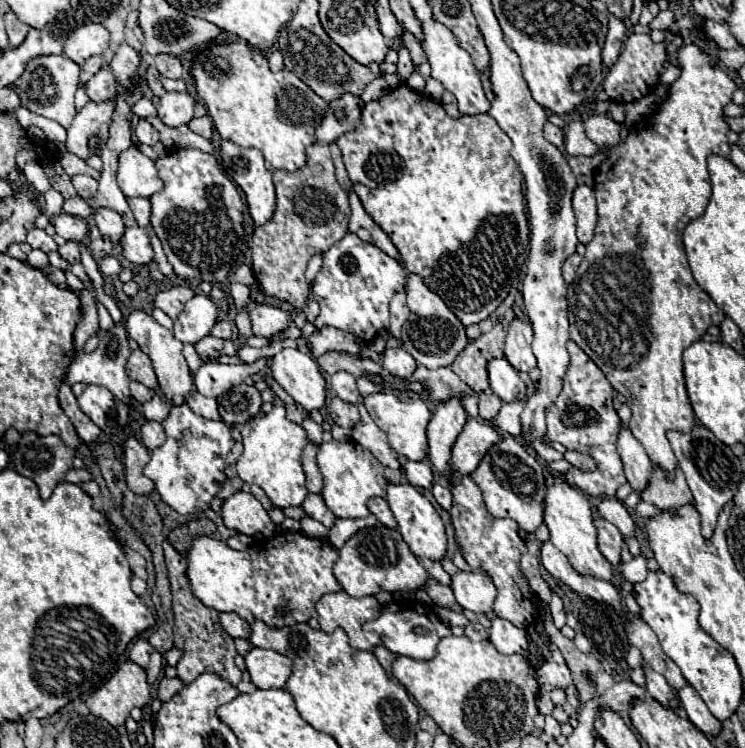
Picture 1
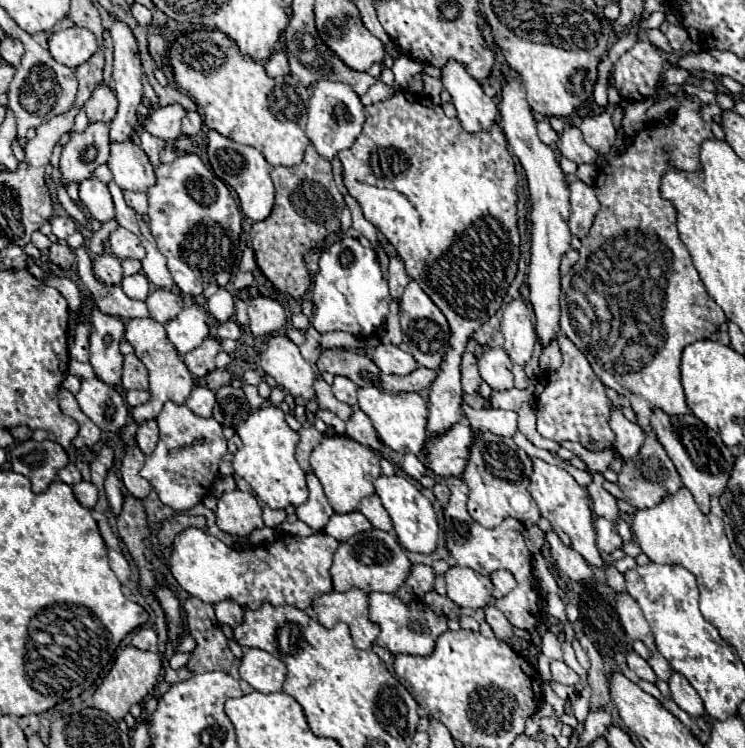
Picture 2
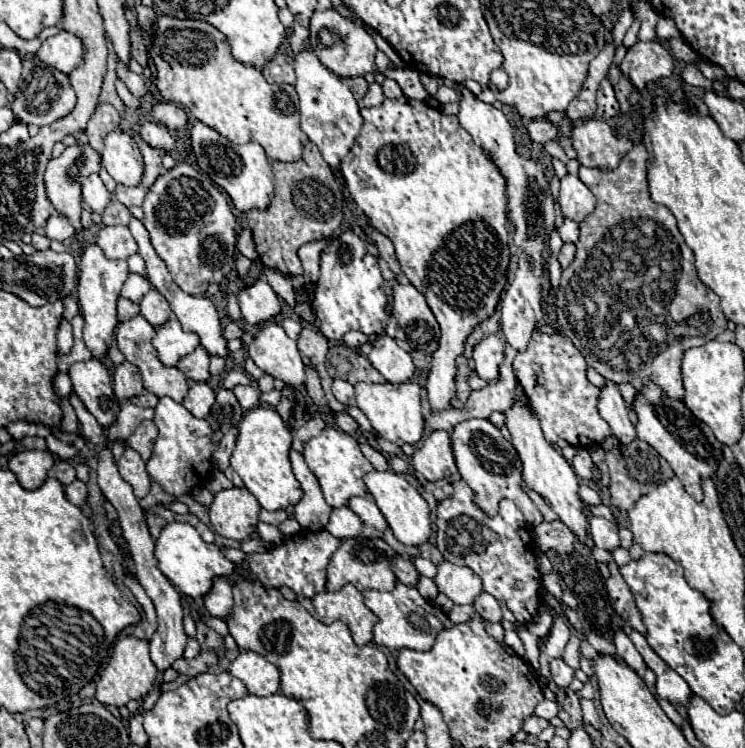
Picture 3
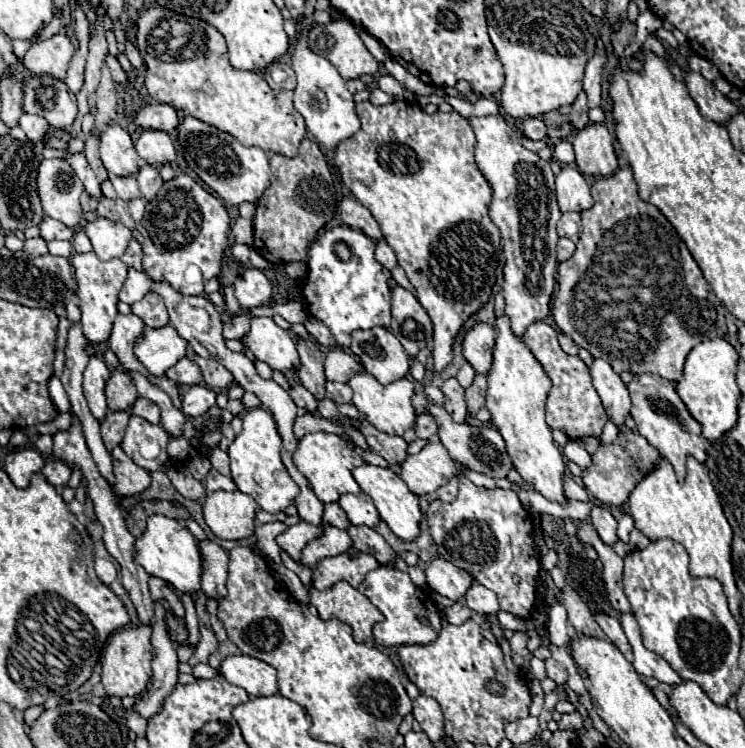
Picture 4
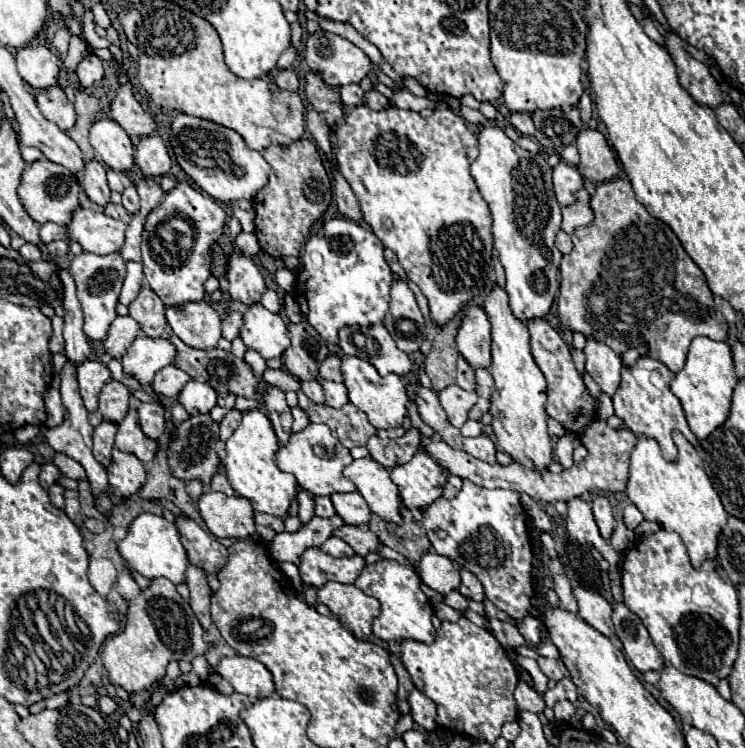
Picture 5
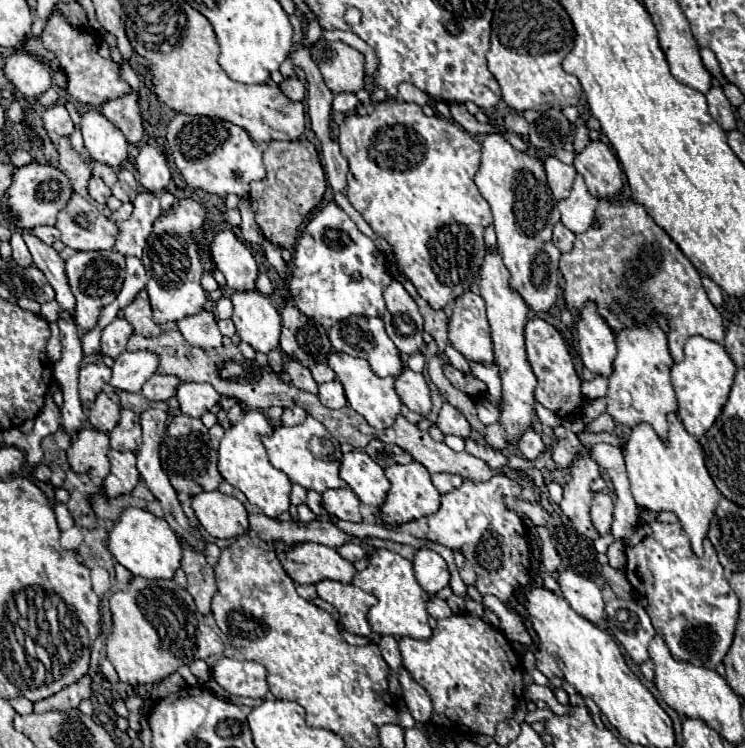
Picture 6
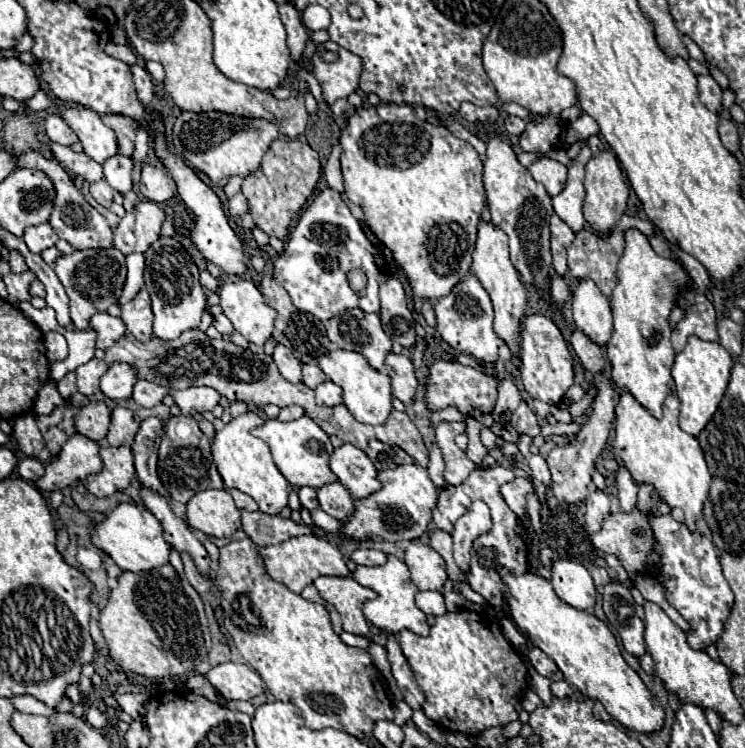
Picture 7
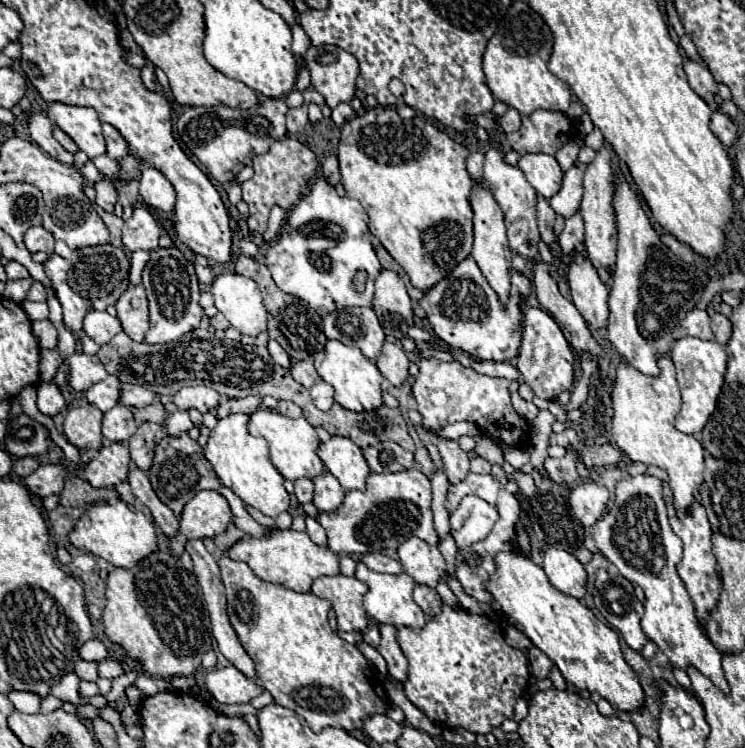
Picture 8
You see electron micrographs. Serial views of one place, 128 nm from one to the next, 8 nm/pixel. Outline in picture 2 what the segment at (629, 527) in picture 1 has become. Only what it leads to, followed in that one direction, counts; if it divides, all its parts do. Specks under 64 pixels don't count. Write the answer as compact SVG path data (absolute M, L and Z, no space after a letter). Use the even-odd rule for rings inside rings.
M591 473L591 476L593 481L588 486L588 492L590 492L594 514L602 516L610 522L616 522L620 518L620 512L618 512L614 496L603 488L603 482L605 481L603 475L601 473Z

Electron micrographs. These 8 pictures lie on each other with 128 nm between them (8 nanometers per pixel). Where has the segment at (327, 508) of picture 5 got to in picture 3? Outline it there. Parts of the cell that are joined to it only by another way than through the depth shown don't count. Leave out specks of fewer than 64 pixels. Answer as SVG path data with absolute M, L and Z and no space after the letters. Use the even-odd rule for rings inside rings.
M340 506L340 508L332 510L330 522L326 524L326 530L332 532L336 538L346 540L346 538L354 538L354 536L360 534L362 522L348 506Z

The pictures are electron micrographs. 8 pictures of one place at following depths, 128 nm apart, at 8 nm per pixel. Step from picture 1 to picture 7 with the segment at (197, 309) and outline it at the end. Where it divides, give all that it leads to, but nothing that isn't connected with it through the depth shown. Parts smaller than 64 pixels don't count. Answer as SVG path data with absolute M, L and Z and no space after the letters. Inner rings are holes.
M112 364L110 370L100 380L100 390L110 400L126 400L132 394L132 384L136 382L136 372L128 364Z

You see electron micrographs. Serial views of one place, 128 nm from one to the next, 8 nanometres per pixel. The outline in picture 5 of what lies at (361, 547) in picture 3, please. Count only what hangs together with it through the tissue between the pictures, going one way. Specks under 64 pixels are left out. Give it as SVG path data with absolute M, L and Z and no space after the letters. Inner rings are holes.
M308 548L298 562L300 578L314 588L330 580L342 582L342 584L354 584L354 580L360 576L364 566L366 564L362 556L334 558L326 554L322 548Z

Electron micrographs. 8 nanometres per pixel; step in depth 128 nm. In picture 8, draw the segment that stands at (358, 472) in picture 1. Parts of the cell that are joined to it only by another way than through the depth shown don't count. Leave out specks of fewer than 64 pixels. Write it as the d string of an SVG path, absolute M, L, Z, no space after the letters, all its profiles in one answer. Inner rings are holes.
M260 406L256 412L250 414L250 422L248 422L248 432L252 436L262 436L266 438L268 446L270 446L270 460L276 466L276 470L286 478L286 480L296 480L300 476L306 478L314 478L318 474L324 472L324 464L322 460L316 456L316 448L320 444L318 434L314 432L314 428L306 422L304 416L300 418L288 418L284 414L280 414L278 410L270 410Z

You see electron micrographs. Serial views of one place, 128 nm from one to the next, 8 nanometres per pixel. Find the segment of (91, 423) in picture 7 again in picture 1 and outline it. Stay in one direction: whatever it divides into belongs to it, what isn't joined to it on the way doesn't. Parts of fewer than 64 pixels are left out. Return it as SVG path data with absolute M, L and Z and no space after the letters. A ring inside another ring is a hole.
M134 350L130 354L128 364L126 364L126 372L128 372L130 380L136 380L136 382L140 382L152 390L158 388L158 380L156 380L156 374L152 370L152 364L142 350Z

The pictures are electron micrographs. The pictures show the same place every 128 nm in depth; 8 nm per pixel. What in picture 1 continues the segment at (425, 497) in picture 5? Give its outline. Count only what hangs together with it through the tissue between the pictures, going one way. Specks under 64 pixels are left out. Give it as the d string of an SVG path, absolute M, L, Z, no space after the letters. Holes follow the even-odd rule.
M468 418L462 432L452 446L452 470L460 476L468 476L482 460L484 452L500 438L496 428L476 418Z

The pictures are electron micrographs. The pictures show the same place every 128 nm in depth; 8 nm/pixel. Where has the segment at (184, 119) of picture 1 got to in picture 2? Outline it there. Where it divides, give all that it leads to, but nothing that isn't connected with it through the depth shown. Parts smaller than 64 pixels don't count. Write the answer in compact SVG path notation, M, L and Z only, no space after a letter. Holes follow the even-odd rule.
M166 106L156 108L144 122L144 130L152 136L162 138L164 142L174 142L180 136L180 120L184 116L182 106Z

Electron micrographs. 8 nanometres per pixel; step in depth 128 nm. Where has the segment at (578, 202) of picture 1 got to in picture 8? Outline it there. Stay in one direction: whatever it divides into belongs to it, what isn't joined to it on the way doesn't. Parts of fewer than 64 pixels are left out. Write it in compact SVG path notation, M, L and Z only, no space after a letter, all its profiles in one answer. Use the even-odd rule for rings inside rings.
M524 154L518 160L518 168L526 180L542 196L554 196L562 184L562 170L554 156L548 154Z

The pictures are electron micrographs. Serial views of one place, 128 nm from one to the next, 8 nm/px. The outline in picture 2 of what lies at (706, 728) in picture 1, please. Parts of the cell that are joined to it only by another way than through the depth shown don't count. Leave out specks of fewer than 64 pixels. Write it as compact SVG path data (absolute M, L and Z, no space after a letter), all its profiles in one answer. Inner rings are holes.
M672 670L672 676L668 680L668 686L670 686L670 696L672 700L684 710L688 712L690 716L702 716L704 714L704 704L698 696L698 692L690 686L690 682L676 670Z

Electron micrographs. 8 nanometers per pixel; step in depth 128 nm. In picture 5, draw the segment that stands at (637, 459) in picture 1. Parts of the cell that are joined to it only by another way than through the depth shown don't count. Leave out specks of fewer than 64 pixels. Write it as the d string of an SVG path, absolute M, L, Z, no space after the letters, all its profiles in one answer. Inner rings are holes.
M588 338L584 346L586 354L586 372L598 382L600 390L612 396L620 384L620 356L596 338Z

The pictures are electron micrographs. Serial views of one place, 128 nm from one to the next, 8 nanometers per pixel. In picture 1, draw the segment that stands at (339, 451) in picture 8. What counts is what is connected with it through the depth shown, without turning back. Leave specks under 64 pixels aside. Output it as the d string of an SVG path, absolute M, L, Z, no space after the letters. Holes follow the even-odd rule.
M388 484L386 502L398 522L398 532L402 534L410 552L416 558L442 560L442 556L446 552L446 532L444 532L444 524L436 512L436 508L412 484Z

